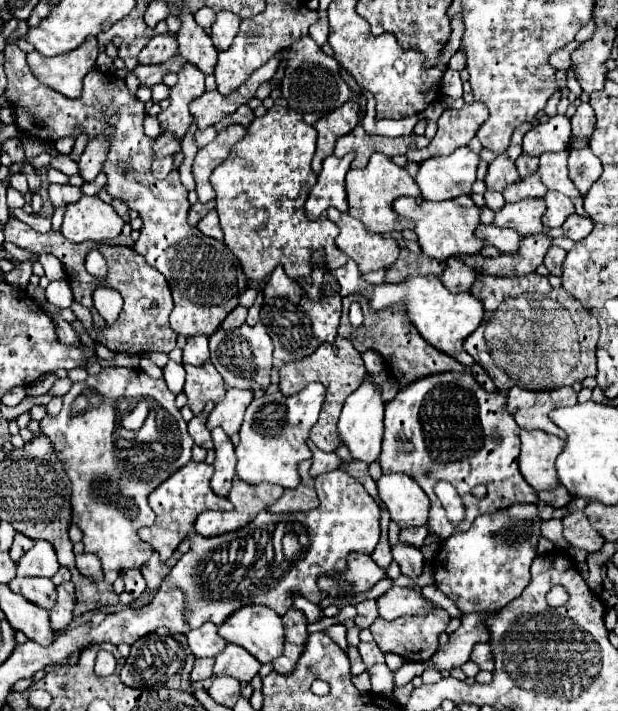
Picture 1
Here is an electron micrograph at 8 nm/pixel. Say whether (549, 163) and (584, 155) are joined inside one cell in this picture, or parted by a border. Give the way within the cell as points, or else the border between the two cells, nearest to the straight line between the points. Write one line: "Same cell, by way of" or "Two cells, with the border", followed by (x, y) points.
Two cells, with the border (568, 150), (567, 167), (569, 177), (575, 184), (575, 187), (581, 192), (581, 195), (584, 196)

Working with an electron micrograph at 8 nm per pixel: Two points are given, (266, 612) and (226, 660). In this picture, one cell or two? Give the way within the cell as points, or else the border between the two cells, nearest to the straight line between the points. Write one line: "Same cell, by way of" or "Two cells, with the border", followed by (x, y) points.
Two cells, with the border (228, 644), (239, 645), (239, 647), (251, 653), (262, 664)

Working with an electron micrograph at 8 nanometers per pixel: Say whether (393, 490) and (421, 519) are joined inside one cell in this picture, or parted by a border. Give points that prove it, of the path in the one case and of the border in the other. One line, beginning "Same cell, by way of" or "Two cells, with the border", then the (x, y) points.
Same cell, by way of (408, 505)

